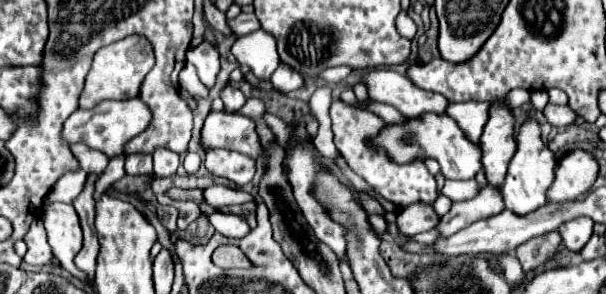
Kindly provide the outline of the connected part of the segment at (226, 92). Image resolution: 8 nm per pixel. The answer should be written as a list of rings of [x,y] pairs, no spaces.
[[[225,85],[225,87],[221,89],[219,97],[221,97],[223,103],[225,103],[225,111],[231,111],[231,113],[241,111],[241,107],[245,105],[245,95],[243,95],[239,89],[231,87],[231,85]]]

